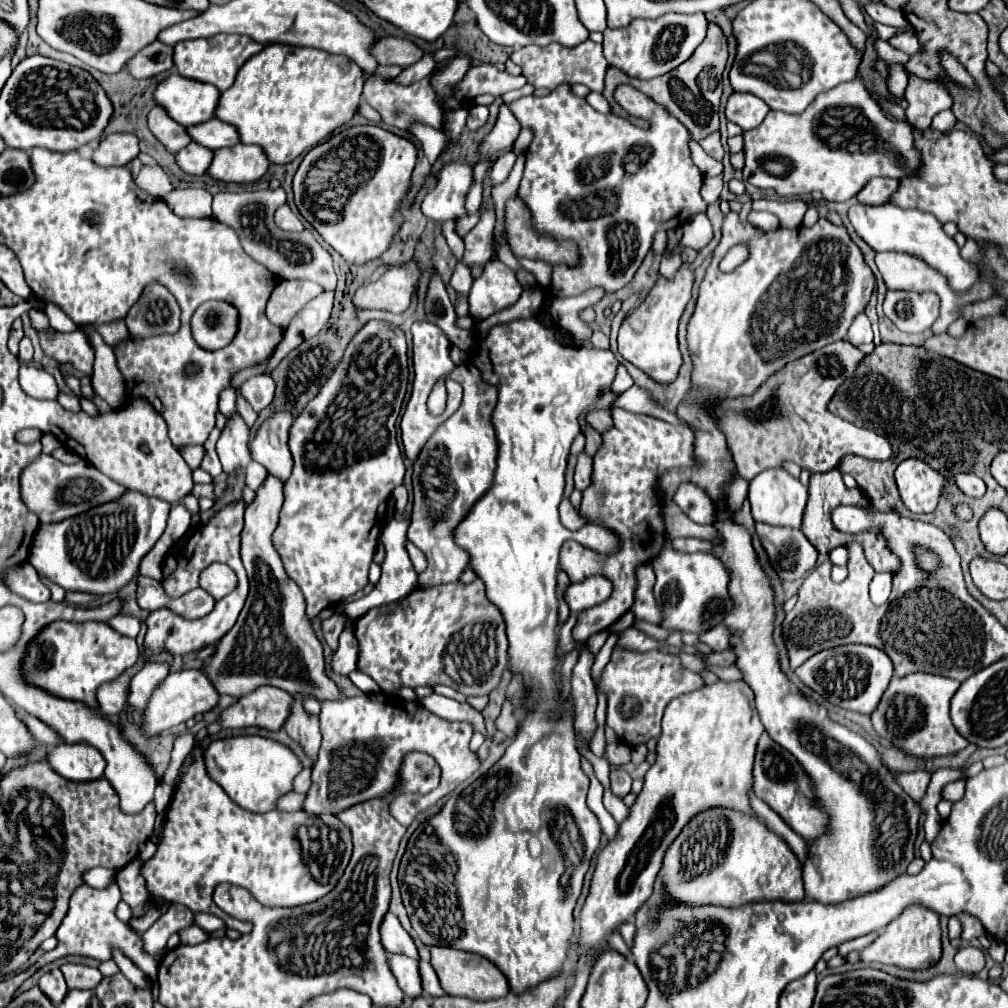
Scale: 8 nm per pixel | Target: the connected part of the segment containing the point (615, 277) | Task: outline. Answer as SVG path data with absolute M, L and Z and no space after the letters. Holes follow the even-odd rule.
M567 83L555 87L547 97L531 95L505 105L499 111L493 131L481 143L481 155L491 157L501 149L511 147L521 127L531 127L533 141L525 153L525 171L519 185L519 195L533 213L535 231L551 233L555 239L573 239L581 251L581 265L553 267L555 295L571 297L595 287L603 287L607 295L617 293L631 283L635 271L651 249L657 231L681 227L691 215L703 213L707 209L707 203L699 195L703 177L693 165L687 147L689 131L675 117L667 115L667 111L657 109L659 113L655 115L651 127L641 129L623 117L601 115L585 99L577 97ZM595 209L613 211L607 215L599 213L599 217L595 219Z

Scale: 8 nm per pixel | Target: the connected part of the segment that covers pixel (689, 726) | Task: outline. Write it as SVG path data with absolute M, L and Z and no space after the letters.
M717 681L693 693L675 697L667 705L663 717L663 733L657 743L657 761L647 771L643 791L631 807L629 817L619 825L617 837L609 841L609 845L597 855L597 867L591 881L589 897L581 909L583 913L579 945L581 949L585 949L585 953L591 953L593 949L603 951L607 935L619 929L621 923L631 921L639 907L651 897L653 881L659 873L665 849L671 845L671 841L679 835L679 831L691 817L709 807L735 807L739 811L753 813L747 799L747 791L751 791L753 757L757 739L763 731L765 729L755 709L755 695L745 681Z

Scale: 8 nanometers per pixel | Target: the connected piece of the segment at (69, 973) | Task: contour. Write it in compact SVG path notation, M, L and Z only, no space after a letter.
M69 963L69 965L63 965L61 971L65 975L69 989L93 989L103 979L99 969L93 969L93 967L87 967L87 965Z

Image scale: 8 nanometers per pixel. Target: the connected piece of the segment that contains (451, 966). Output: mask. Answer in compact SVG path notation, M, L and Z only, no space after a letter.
M431 947L429 951L431 951L431 965L435 967L435 973L437 973L445 993L457 995L457 997L479 999L479 1001L499 999L499 997L505 997L509 993L507 979L489 959L475 955L475 953L459 951L459 949L453 949L453 947L451 949L449 947Z

